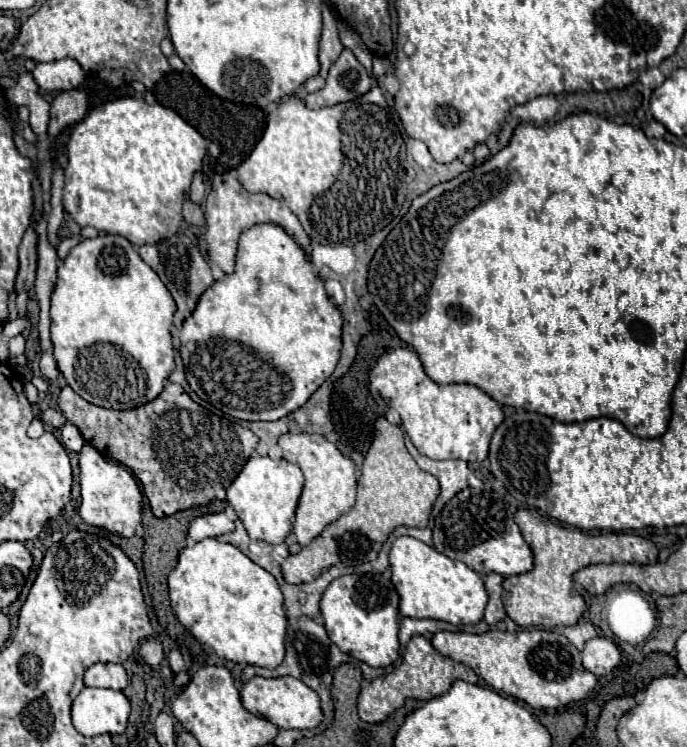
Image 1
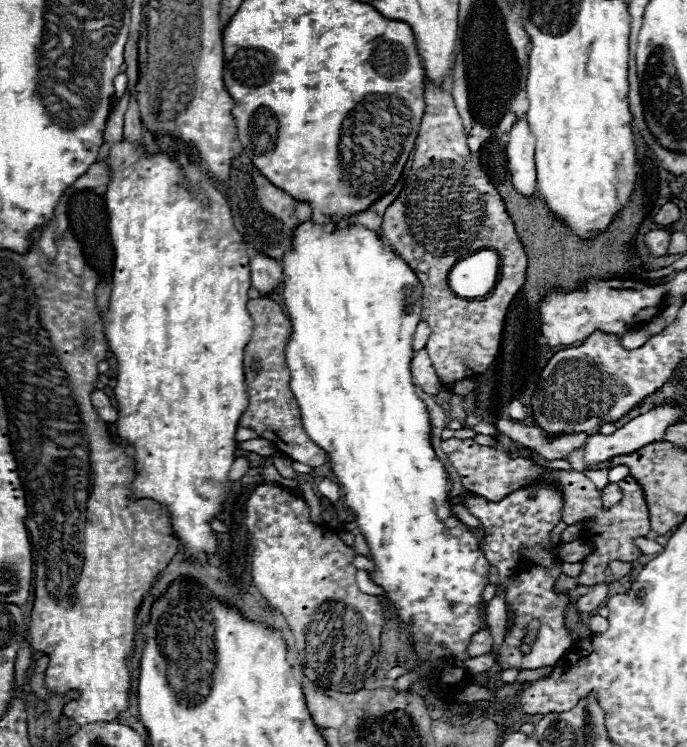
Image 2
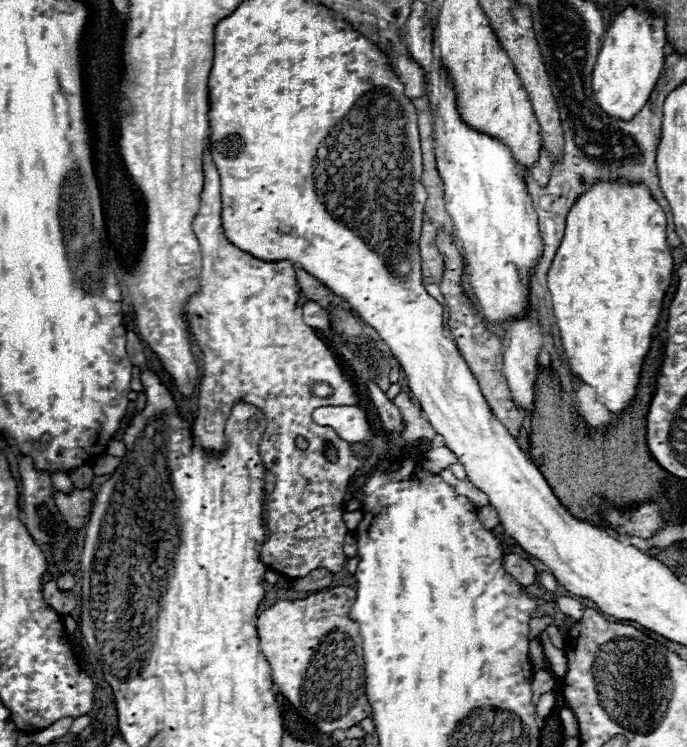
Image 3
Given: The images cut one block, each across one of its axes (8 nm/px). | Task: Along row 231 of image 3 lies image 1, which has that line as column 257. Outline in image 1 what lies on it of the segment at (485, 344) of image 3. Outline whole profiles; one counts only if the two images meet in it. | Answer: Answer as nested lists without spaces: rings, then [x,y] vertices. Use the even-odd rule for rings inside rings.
[[[166,382],[164,390],[152,402],[132,410],[120,412],[120,410],[106,410],[106,408],[94,406],[84,398],[80,398],[70,386],[62,388],[58,396],[58,406],[68,418],[68,422],[72,422],[80,430],[80,434],[90,446],[94,446],[100,454],[104,454],[104,458],[116,460],[134,472],[134,476],[142,484],[146,498],[150,500],[154,516],[158,518],[172,516],[178,510],[202,506],[214,500],[214,486],[220,484],[228,488],[258,444],[256,434],[252,434],[248,428],[204,410],[184,392],[182,386],[172,382]]]

